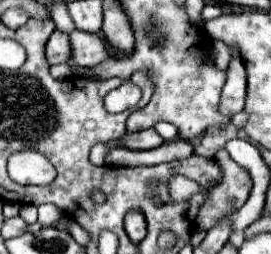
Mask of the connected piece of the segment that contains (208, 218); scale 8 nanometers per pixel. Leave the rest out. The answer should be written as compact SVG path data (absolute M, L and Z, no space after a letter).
M225 148L215 152L215 162L221 166L221 180L205 190L205 202L195 218L197 228L209 230L225 214L239 210L253 188L249 172L239 166Z

